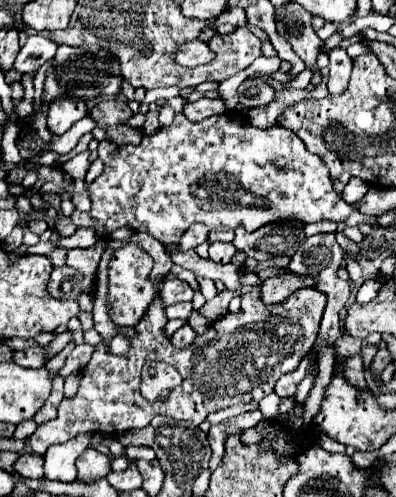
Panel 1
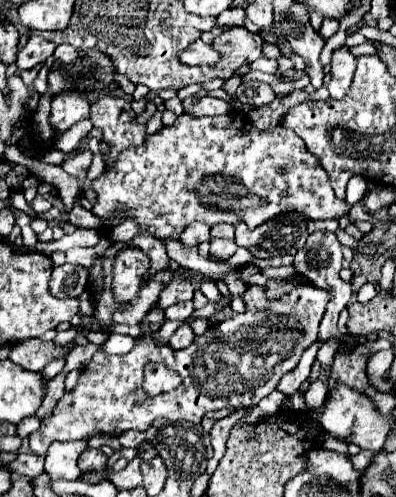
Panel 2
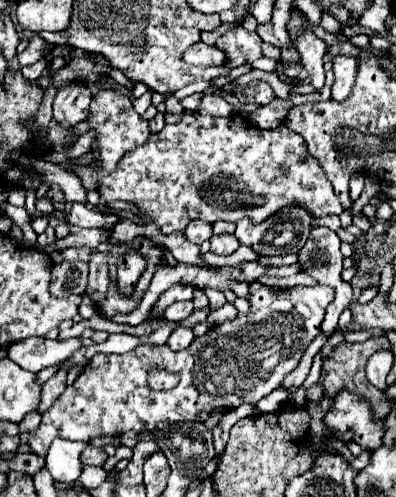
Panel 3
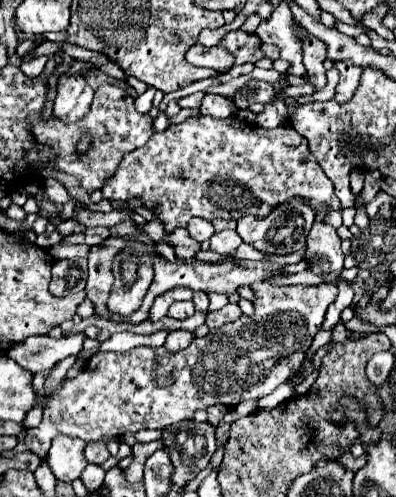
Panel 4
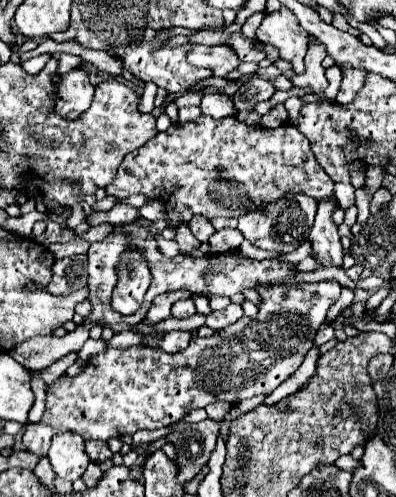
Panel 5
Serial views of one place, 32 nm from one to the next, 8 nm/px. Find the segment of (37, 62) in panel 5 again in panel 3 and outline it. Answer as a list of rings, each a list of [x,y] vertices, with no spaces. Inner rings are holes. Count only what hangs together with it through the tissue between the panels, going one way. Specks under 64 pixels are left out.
[[[40,58],[38,62],[34,62],[30,66],[22,66],[20,72],[22,72],[22,76],[26,80],[36,80],[36,78],[40,78],[40,74],[42,74],[44,68],[46,68],[46,58]]]

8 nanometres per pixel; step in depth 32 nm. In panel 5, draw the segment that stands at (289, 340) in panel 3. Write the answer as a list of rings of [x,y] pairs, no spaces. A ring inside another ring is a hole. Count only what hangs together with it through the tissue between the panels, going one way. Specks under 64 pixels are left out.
[[[324,280],[306,284],[304,292],[296,292],[296,288],[258,288],[262,296],[260,314],[258,318],[250,320],[242,316],[238,322],[218,330],[210,338],[192,338],[190,346],[178,354],[160,352],[160,348],[150,346],[132,346],[132,348],[108,348],[106,352],[92,356],[84,370],[78,376],[62,376],[52,386],[46,388],[48,400],[46,410],[40,422],[28,422],[24,426],[24,446],[28,452],[36,456],[44,456],[50,446],[50,438],[56,432],[72,430],[80,432],[80,436],[110,440],[132,436],[136,430],[156,430],[170,426],[172,422],[180,420],[186,412],[194,408],[204,408],[216,400],[226,400],[230,404],[238,404],[244,398],[252,398],[256,394],[270,394],[274,392],[296,368],[302,364],[306,352],[314,344],[316,330],[322,326],[328,308],[340,298],[342,286],[336,280]]]

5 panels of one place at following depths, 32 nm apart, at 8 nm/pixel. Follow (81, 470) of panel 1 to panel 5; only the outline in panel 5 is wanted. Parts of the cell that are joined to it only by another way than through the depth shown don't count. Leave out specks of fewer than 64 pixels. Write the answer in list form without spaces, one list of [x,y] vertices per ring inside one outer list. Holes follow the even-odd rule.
[[[86,440],[86,452],[88,452],[90,460],[100,460],[100,462],[104,462],[104,460],[112,458],[112,450],[110,450],[108,444],[102,442],[102,440]]]

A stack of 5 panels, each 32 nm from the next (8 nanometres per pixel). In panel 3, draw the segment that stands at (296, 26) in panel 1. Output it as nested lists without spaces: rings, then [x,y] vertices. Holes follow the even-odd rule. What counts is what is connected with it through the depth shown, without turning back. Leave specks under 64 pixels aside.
[[[292,16],[288,22],[288,30],[292,30],[292,40],[296,40],[296,48],[300,48],[302,64],[312,80],[312,86],[320,90],[324,86],[324,68],[322,58],[326,52],[326,44],[312,34],[312,30],[302,22],[302,18]]]

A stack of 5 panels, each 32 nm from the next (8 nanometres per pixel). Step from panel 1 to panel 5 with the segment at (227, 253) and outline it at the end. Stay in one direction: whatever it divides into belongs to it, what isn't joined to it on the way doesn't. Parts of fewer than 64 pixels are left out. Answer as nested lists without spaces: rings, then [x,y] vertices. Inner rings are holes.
[[[222,228],[218,232],[214,232],[210,236],[210,250],[214,254],[220,254],[220,252],[228,252],[232,248],[238,248],[240,246],[240,236],[242,232],[240,230],[234,230],[234,228]]]

